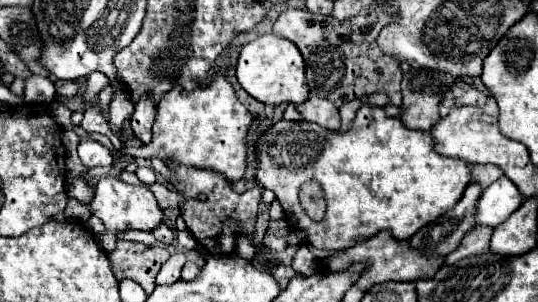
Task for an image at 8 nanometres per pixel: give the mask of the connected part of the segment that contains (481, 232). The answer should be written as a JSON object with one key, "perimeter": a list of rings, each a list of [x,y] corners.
{"perimeter":[[[479,226],[479,228],[475,228],[473,232],[469,232],[469,234],[465,236],[463,244],[461,244],[455,252],[451,252],[451,254],[447,256],[445,264],[449,264],[449,262],[453,264],[453,262],[457,262],[457,260],[461,260],[461,258],[487,252],[487,250],[489,250],[489,242],[491,242],[491,234],[493,234],[493,228],[489,228],[489,226]]]}

